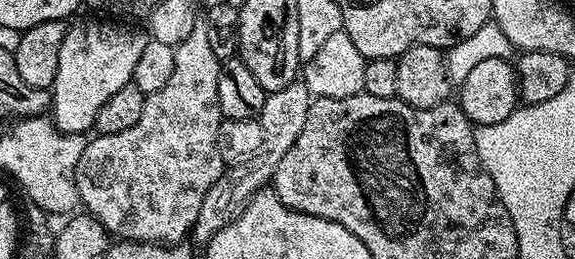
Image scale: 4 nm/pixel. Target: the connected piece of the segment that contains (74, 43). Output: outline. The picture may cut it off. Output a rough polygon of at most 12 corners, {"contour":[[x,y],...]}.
{"contour":[[72,22],[53,123],[82,135],[132,82],[146,30]]}

